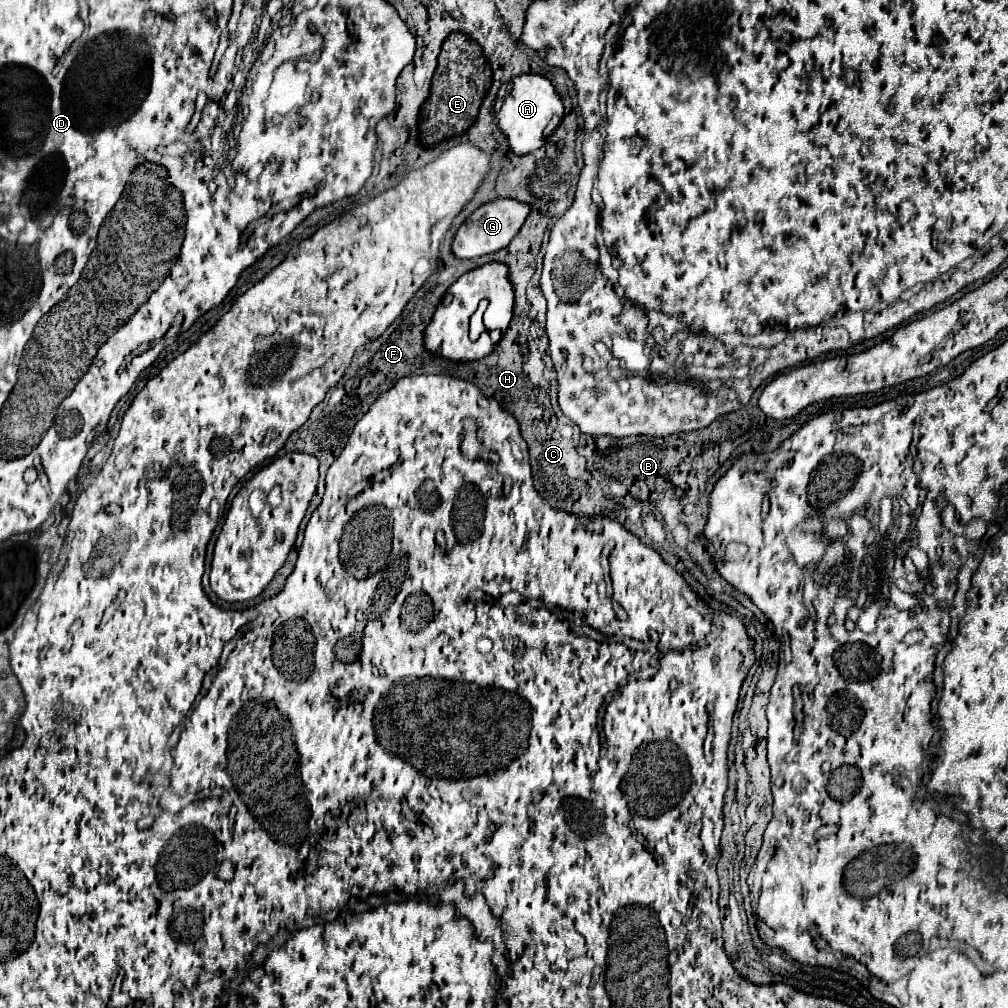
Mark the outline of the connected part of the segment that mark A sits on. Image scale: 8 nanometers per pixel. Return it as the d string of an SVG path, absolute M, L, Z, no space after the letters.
M524 74L524 76L516 76L512 82L514 82L514 90L506 96L504 106L494 116L496 116L502 132L508 136L512 152L522 156L522 154L530 154L544 146L544 142L546 142L544 130L552 116L560 116L560 118L564 116L564 104L560 100L560 96L556 94L554 86L550 84L550 80L544 76Z

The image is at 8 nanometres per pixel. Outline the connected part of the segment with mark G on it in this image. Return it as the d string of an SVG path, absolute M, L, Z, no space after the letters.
M496 198L494 202L480 206L456 232L456 238L452 242L452 252L458 258L472 260L472 258L480 258L490 252L498 252L498 250L506 248L516 238L516 234L524 226L526 218L530 216L530 212L532 212L532 208L528 204L518 202L518 200L504 200L504 198Z

